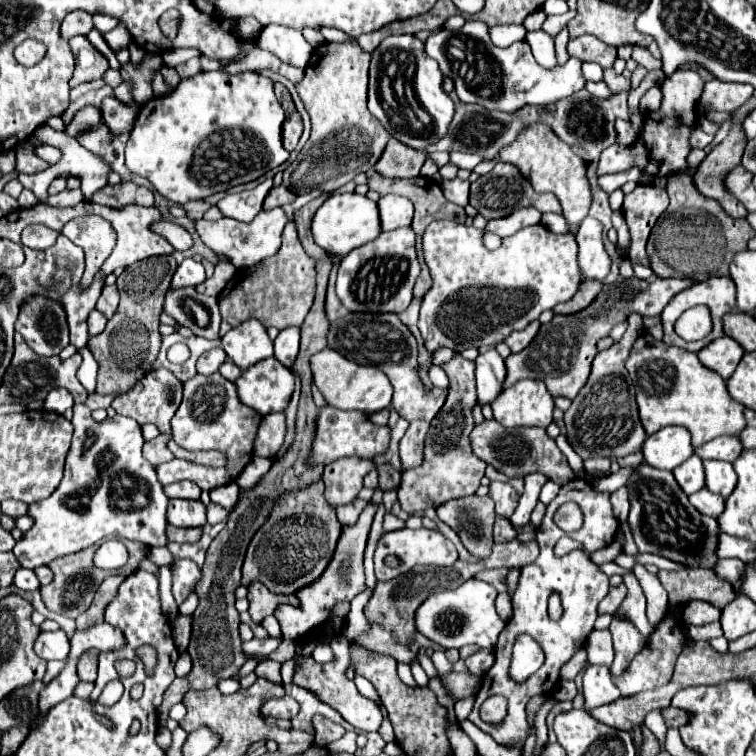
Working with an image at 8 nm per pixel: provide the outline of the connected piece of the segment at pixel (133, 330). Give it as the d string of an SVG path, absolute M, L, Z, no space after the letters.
M160 255L138 261L130 265L122 275L118 275L116 285L120 291L120 305L112 319L108 321L106 329L100 335L94 335L88 343L88 349L92 351L100 365L96 393L100 395L128 393L154 367L162 341L162 335L158 331L162 301L176 273L176 267L178 265L172 255Z

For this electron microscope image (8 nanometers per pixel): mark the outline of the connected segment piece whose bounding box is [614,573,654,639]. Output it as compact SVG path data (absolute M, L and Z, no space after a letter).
M628 573L622 579L624 579L624 585L628 587L628 595L620 603L620 607L618 607L618 611L614 615L620 617L620 619L630 621L642 633L644 639L650 639L650 635L654 633L654 627L646 619L646 597L644 597L644 591L642 591L638 579L634 577L634 573Z

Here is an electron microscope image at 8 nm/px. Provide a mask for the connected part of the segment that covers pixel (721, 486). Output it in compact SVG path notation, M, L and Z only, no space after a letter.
M710 459L710 461L704 461L704 469L708 469L706 485L712 493L728 497L734 491L736 483L738 483L738 475L736 475L732 463Z

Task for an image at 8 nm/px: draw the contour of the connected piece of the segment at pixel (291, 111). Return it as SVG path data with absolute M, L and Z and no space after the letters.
M276 83L274 85L276 89L276 97L280 99L284 111L286 111L286 121L284 121L284 127L282 127L282 143L288 151L292 151L302 135L302 117L292 101L292 95L288 93L288 89L282 85L282 83Z

